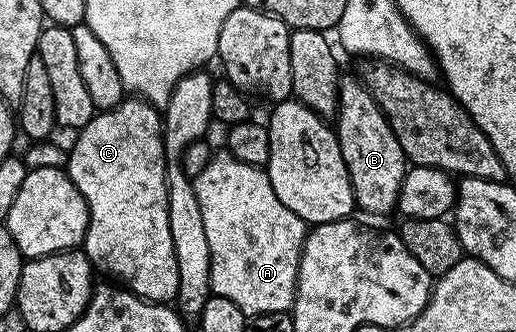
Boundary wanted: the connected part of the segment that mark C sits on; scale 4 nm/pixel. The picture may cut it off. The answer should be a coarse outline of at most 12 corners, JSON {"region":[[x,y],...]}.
{"region":[[125,99],[78,130],[65,171],[82,252],[174,302],[160,110]]}

